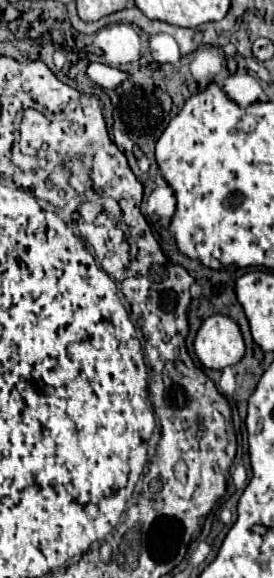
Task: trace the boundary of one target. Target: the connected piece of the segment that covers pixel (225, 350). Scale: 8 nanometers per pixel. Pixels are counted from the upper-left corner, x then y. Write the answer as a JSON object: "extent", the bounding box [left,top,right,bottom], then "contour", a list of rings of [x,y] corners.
{"extent":[193,314,245,370],"contour":[[[215,314],[201,324],[193,348],[199,362],[211,370],[235,366],[245,352],[239,326],[229,316],[221,314]]]}

